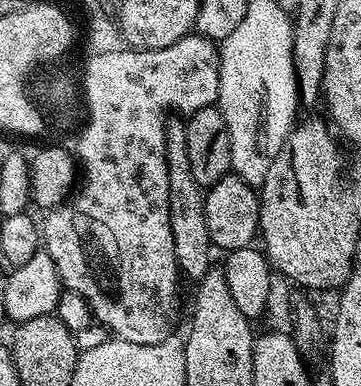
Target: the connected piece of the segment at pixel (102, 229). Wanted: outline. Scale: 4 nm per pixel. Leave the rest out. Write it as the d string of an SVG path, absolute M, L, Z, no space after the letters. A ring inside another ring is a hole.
M192 34L173 42L173 46L164 48L140 48L138 50L120 50L98 55L86 61L87 69L81 74L81 96L85 101L85 123L79 136L79 152L77 164L81 169L81 183L70 198L50 209L47 217L41 220L41 244L53 258L57 266L59 283L68 292L81 294L85 302L89 302L91 314L96 324L102 324L116 340L137 342L141 346L153 346L157 342L172 339L175 323L179 320L179 280L181 273L177 266L177 258L173 254L173 230L169 230L169 170L165 158L165 124L169 119L167 111L176 108L176 113L190 114L210 108L219 98L219 48L216 41L198 34Z

